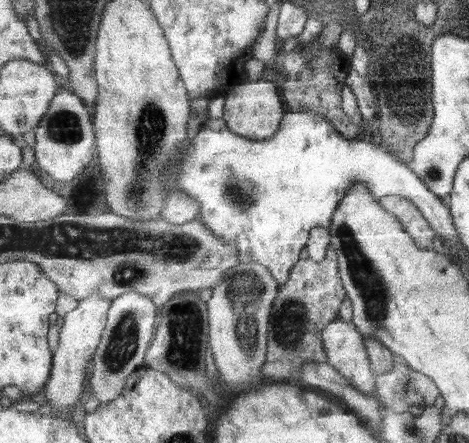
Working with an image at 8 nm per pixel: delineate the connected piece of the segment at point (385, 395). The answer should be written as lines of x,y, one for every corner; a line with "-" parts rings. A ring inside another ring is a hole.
396,358
394,368
376,376
376,389
390,411
405,413
415,407
432,407
442,396
436,382

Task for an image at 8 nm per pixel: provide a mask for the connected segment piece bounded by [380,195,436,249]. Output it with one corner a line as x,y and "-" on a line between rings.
391,195
381,198
380,203
401,221
419,248
433,248
435,229
413,201
404,196

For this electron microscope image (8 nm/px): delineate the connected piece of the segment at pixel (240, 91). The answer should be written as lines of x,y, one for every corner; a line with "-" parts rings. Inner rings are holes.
249,81
233,87
226,93
223,117
228,127
238,135
249,137
251,140
270,139
277,134
287,104
283,103
279,93
279,85
272,81

